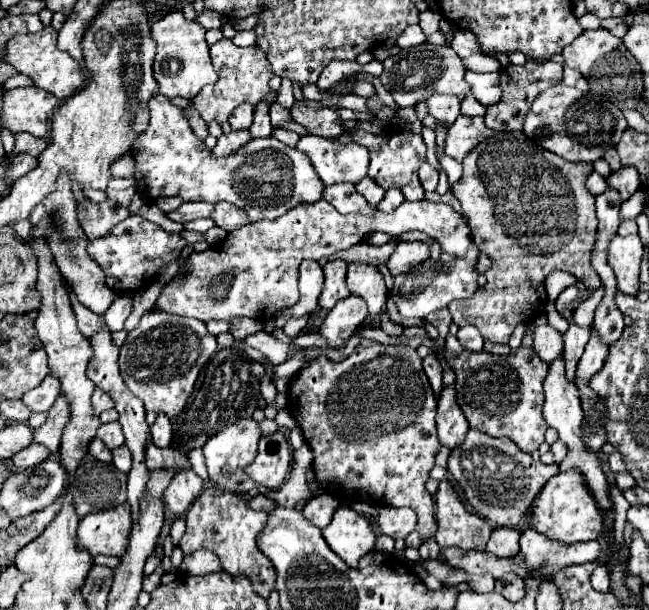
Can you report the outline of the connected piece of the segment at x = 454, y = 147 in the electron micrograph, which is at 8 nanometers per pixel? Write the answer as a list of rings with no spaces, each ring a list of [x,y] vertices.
[[[460,115],[448,129],[448,137],[444,143],[444,153],[456,161],[462,161],[476,143],[492,137],[494,131],[484,125],[482,117],[466,117]]]

